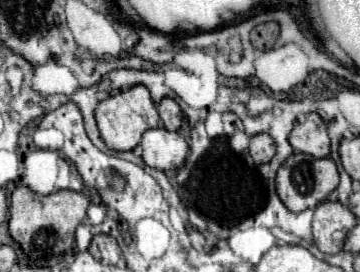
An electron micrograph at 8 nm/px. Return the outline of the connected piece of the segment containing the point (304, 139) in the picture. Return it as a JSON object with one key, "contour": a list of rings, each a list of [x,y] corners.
{"contour":[[[309,113],[303,121],[299,121],[291,135],[289,143],[293,149],[313,155],[313,157],[327,157],[329,155],[329,137],[327,125],[317,113]]]}

